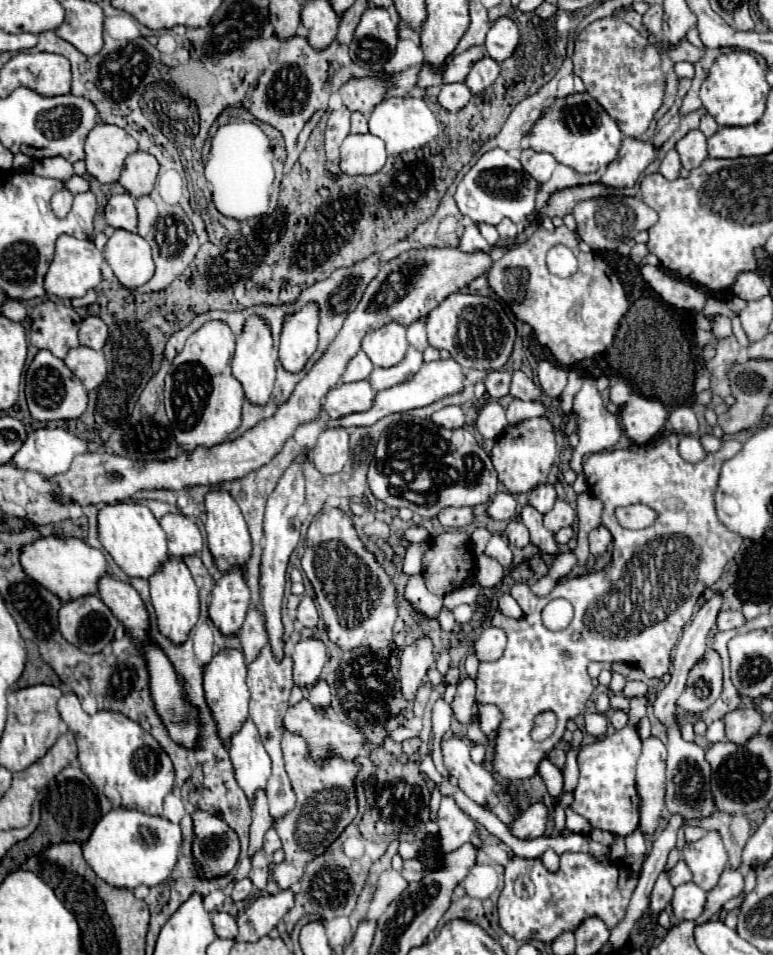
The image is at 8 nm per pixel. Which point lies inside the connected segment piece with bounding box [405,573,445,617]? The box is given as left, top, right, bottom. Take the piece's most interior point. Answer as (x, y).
(427, 603)

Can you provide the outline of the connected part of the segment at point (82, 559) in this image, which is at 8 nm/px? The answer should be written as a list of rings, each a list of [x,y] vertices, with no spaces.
[[[39,537],[37,541],[21,547],[21,567],[23,571],[37,581],[41,587],[47,587],[61,601],[71,601],[83,595],[97,593],[97,579],[107,573],[105,555],[99,549],[89,547],[83,539],[77,537]]]

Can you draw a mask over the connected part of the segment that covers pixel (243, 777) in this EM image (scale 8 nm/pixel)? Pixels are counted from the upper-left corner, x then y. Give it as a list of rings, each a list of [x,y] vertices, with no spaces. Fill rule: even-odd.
[[[247,719],[243,729],[231,737],[229,757],[233,763],[235,779],[245,791],[247,801],[253,805],[255,793],[265,789],[267,779],[271,777],[271,759],[263,743],[259,743],[259,733],[251,719]]]

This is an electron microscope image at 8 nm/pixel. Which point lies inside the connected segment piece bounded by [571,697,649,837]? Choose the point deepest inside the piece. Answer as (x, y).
(605, 795)

